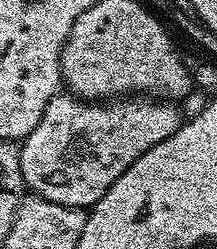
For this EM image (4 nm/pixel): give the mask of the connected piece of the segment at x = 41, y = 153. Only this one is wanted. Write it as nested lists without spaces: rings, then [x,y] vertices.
[[[58,95],[51,98],[47,103],[47,111],[43,111],[43,119],[39,119],[39,127],[35,127],[35,131],[31,131],[31,135],[24,137],[19,145],[21,151],[21,170],[23,171],[26,190],[30,194],[47,199],[51,203],[59,203],[63,207],[88,210],[96,205],[99,199],[103,199],[103,195],[113,186],[115,179],[119,179],[119,175],[123,175],[123,171],[127,171],[127,167],[131,167],[131,163],[135,163],[135,159],[139,159],[139,155],[143,155],[151,147],[155,147],[155,143],[163,143],[163,139],[170,137],[181,126],[183,116],[181,117],[180,111],[173,105],[176,104],[172,100],[158,99],[153,95],[126,95],[120,99],[110,100],[108,103],[90,103],[72,95]]]

